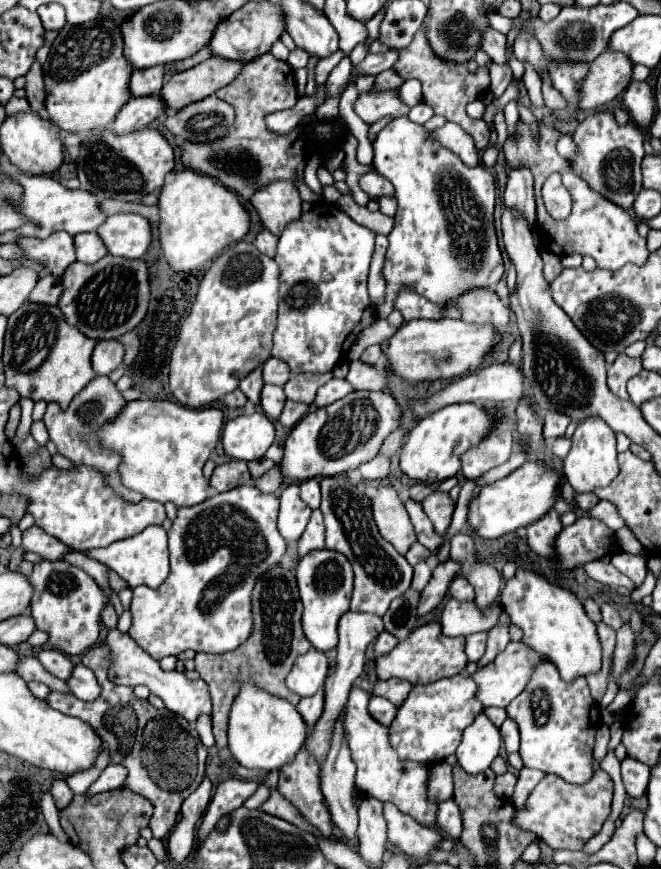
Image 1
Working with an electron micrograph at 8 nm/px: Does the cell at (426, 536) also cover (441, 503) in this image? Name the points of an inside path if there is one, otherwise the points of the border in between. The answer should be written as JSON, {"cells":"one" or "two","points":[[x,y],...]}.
{"cells":"two","points":[[422,502],[423,510],[433,523],[436,535],[443,537]]}

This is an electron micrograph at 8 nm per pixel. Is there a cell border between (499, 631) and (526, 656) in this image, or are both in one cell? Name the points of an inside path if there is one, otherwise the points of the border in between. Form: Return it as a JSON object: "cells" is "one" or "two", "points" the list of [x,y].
{"cells":"two","points":[[478,668],[491,664],[505,650],[510,641]]}

